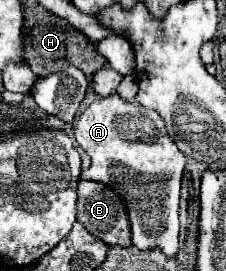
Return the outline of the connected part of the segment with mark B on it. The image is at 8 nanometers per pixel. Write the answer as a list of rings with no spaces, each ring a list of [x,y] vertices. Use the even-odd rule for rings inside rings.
[[[80,181],[78,185],[78,221],[108,247],[132,245],[128,213],[124,201],[106,185]]]

